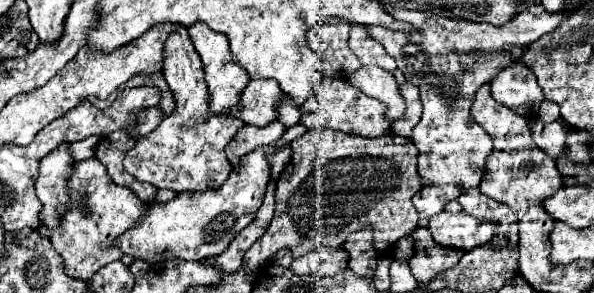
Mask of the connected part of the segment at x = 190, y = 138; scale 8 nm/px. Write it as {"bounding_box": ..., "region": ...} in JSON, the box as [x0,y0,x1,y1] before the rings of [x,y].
{"bounding_box":[124,27,244,193],"region":[[[186,27],[170,33],[166,41],[164,79],[174,95],[176,111],[154,131],[136,141],[134,149],[130,149],[124,159],[126,171],[138,181],[152,183],[158,189],[172,189],[174,193],[220,187],[230,171],[224,147],[232,141],[236,131],[244,127],[244,123],[232,115],[210,113],[210,95],[204,81],[202,61],[186,33]]]}

